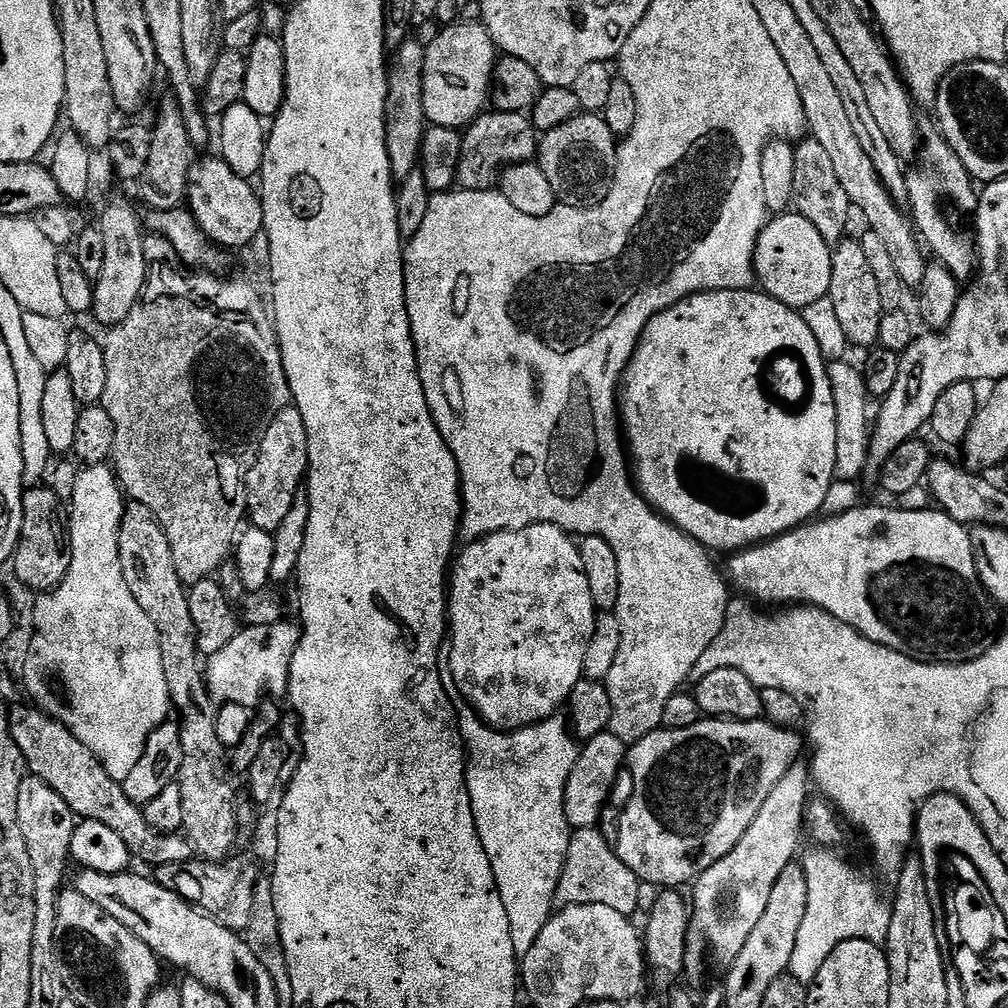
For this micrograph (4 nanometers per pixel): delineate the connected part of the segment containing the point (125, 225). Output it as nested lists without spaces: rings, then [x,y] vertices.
[[[116,196],[104,208],[100,216],[98,227],[106,246],[106,258],[103,259],[101,276],[94,281],[94,302],[91,315],[96,316],[100,324],[115,326],[134,310],[143,294],[144,284],[147,282],[147,262],[143,254],[143,244],[146,235],[142,216],[136,213],[136,208],[128,200]]]

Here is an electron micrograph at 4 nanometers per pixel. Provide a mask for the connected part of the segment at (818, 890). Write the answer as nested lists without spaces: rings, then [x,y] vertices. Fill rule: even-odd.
[[[828,846],[813,847],[813,852],[802,867],[806,874],[808,901],[806,918],[798,929],[798,942],[794,942],[794,954],[790,954],[788,972],[805,986],[822,970],[822,962],[834,954],[838,946],[847,940],[865,940],[871,944],[887,945],[892,921],[889,901],[880,897],[880,892],[855,868]]]

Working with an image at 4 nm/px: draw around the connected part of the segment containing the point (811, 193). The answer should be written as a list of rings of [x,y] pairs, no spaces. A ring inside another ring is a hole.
[[[805,138],[795,145],[794,154],[794,194],[791,207],[795,215],[806,218],[806,222],[814,225],[814,230],[822,234],[822,238],[830,246],[835,246],[845,239],[848,228],[848,215],[854,209],[842,182],[838,182],[838,173],[834,171],[829,154],[817,140]]]

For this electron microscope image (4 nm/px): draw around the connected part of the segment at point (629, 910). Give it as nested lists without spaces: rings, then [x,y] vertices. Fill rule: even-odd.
[[[599,827],[578,828],[571,833],[572,841],[566,854],[564,869],[556,887],[557,909],[578,906],[579,904],[601,904],[618,910],[618,914],[629,918],[635,917],[636,907],[640,904],[642,881],[636,877],[634,870],[622,862],[613,841],[600,833]]]

